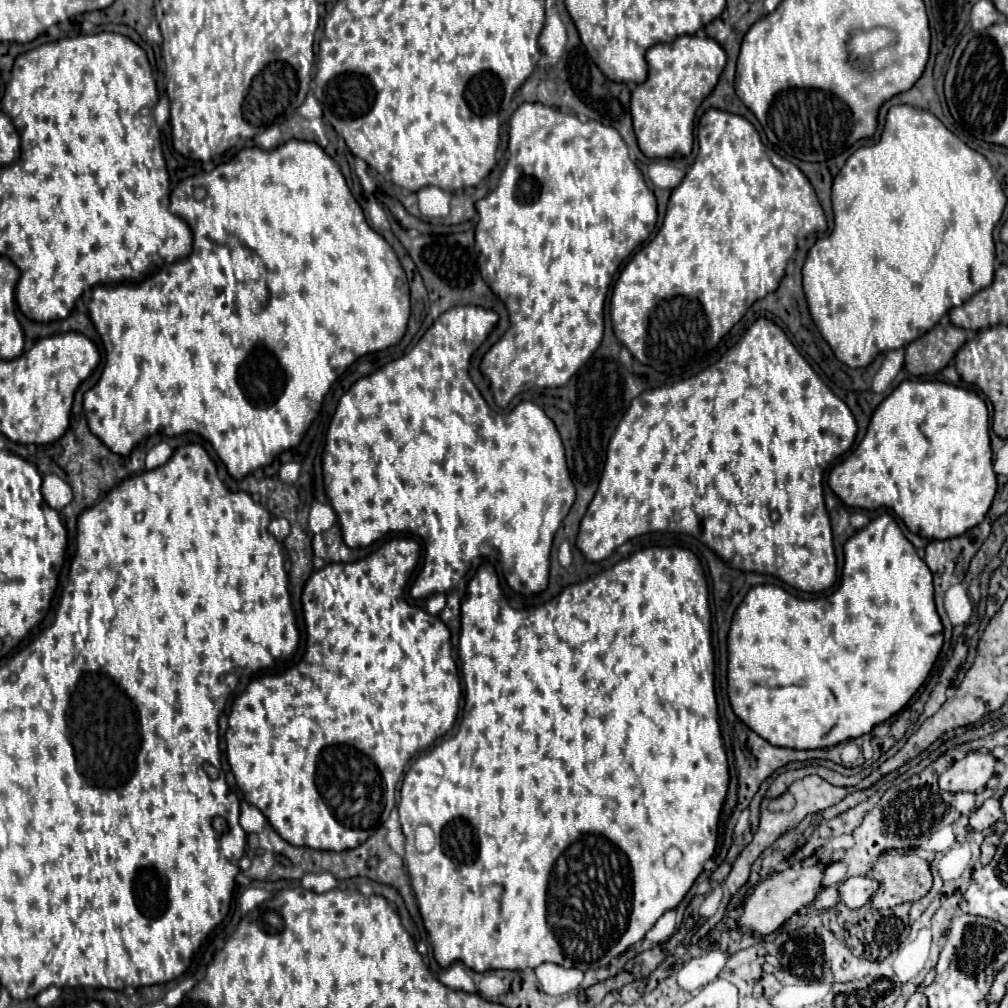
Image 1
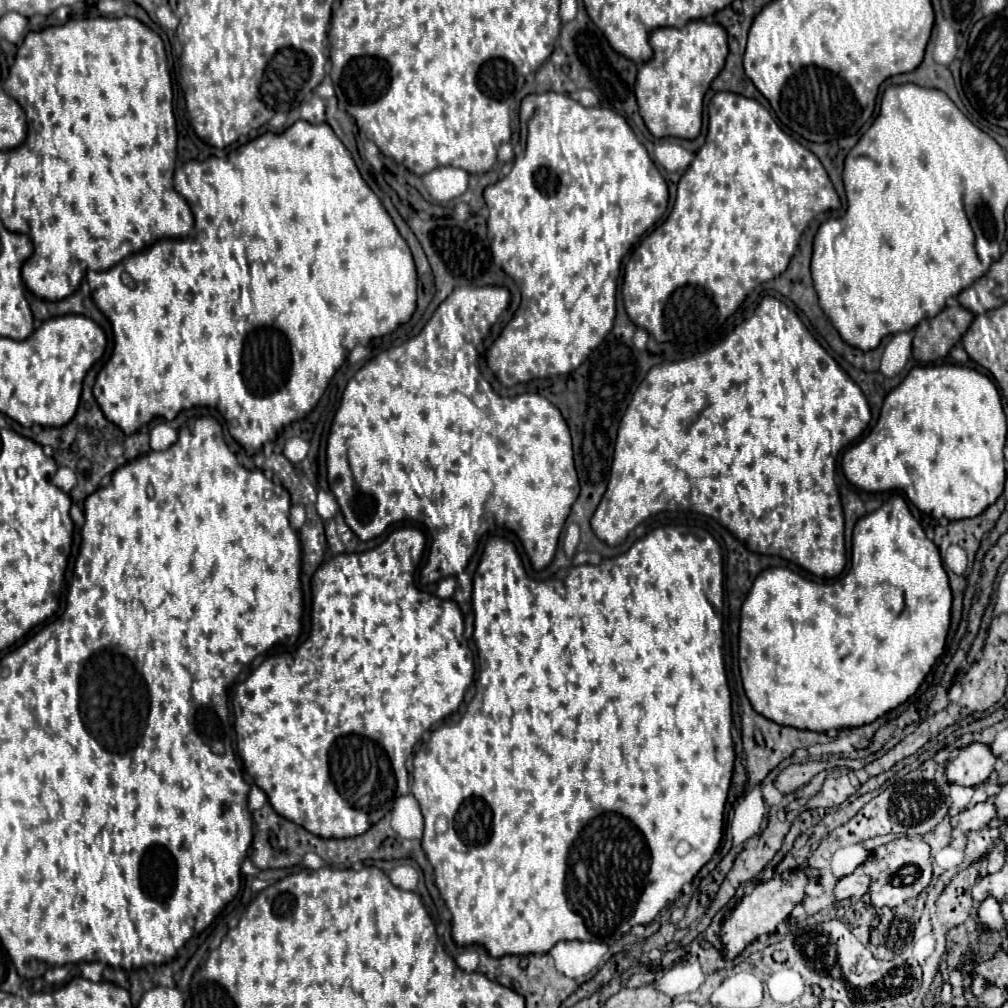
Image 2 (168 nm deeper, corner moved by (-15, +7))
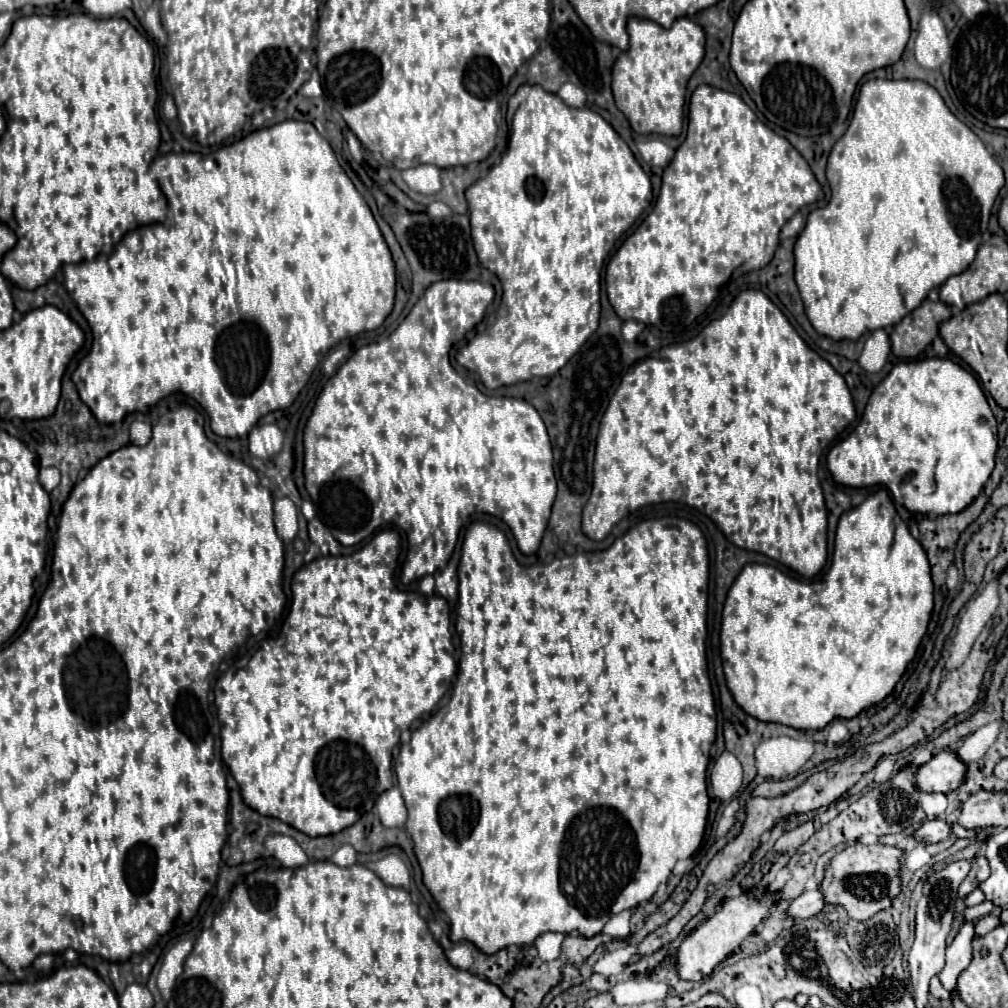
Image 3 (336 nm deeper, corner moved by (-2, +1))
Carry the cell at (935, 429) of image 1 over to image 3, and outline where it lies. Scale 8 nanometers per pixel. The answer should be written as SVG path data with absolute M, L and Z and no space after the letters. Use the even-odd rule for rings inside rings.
M948 358L898 362L872 390L858 426L830 448L826 462L838 484L864 488L896 480L910 512L956 514L980 494L994 470L998 438L992 426L996 418L978 380L960 364Z

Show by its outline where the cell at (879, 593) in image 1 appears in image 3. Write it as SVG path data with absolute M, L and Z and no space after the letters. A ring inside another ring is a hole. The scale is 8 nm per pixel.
M876 490L860 506L856 506L852 510L846 510L840 516L838 530L836 530L836 540L834 540L834 554L832 554L832 570L830 572L838 572L838 570L848 572L848 584L846 582L838 584L834 580L834 574L830 574L830 576L826 574L824 580L818 580L818 588L814 588L814 582L804 584L804 582L794 580L788 574L784 574L782 570L778 570L774 566L768 566L768 564L746 564L742 568L742 572L738 574L738 578L734 580L732 588L728 590L724 610L722 610L720 650L722 650L726 684L732 692L732 696L734 696L734 700L742 706L742 710L746 710L746 714L750 714L750 716L754 716L762 722L778 722L778 724L784 724L784 726L794 726L798 730L820 730L834 718L854 718L862 710L882 702L894 690L894 686L902 678L902 674L906 672L906 666L916 656L920 640L922 640L922 636L926 634L926 628L928 628L928 618L930 618L930 612L932 612L932 606L934 606L934 600L932 600L934 586L932 586L932 578L930 578L930 564L928 564L926 552L920 546L920 542L912 538L908 526L898 516L898 512L896 512L896 508L894 508L886 490Z

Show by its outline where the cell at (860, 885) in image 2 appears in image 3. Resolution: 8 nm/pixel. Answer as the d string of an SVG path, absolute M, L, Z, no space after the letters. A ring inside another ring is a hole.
M808 890L792 900L792 904L786 910L786 916L792 920L804 920L818 914L824 908L824 904L826 902L822 902L822 894L818 894L818 890Z

